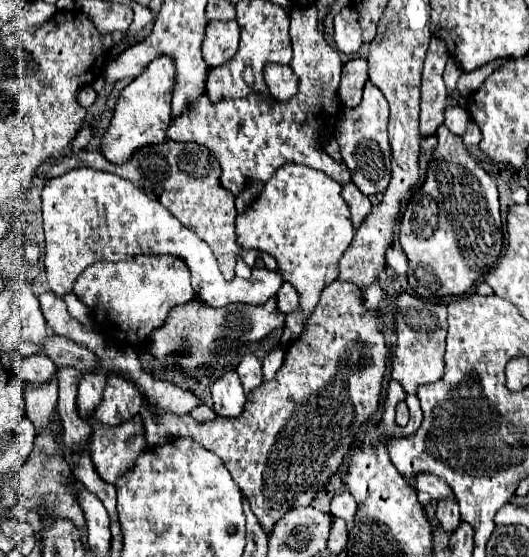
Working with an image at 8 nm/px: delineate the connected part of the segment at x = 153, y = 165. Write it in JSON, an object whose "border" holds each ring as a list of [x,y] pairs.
{"border":[[[168,139],[162,145],[148,145],[140,151],[136,151],[132,155],[132,159],[124,165],[108,163],[104,157],[100,157],[98,151],[78,151],[72,157],[64,157],[62,161],[56,161],[44,173],[44,179],[62,175],[74,167],[92,167],[92,169],[112,171],[112,173],[132,181],[144,193],[150,193],[180,223],[184,223],[190,231],[194,231],[198,237],[202,237],[210,245],[210,249],[218,257],[224,279],[234,277],[236,255],[240,251],[240,247],[236,245],[236,233],[234,233],[236,207],[234,207],[232,193],[228,193],[228,189],[224,189],[220,185],[222,169],[220,169],[220,163],[212,157],[212,151],[208,147],[202,147],[198,143],[176,143],[176,141]]]}

